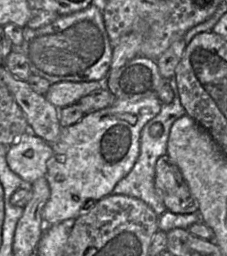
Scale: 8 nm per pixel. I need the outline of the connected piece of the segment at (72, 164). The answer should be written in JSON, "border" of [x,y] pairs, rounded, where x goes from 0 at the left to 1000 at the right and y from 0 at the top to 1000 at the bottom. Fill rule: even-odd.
{"border":[[[696,379],[604,395],[511,383],[480,418],[374,445],[330,484],[273,496],[260,543],[225,563],[233,602],[207,629],[203,695],[220,770],[185,820],[198,879],[326,863],[396,793],[498,754],[507,723],[590,648],[617,594],[630,492],[709,430]]]}

